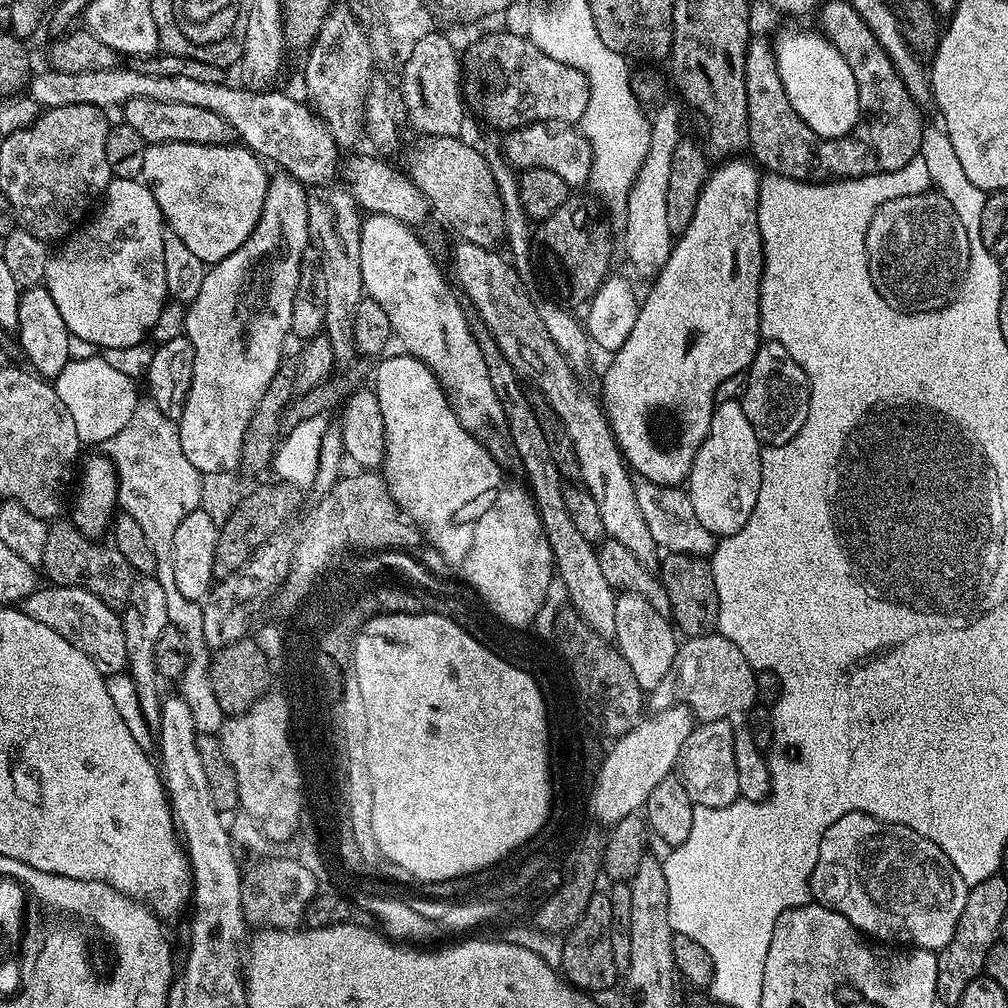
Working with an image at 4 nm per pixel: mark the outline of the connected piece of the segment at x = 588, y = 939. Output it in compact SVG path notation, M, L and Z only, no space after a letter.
M597 890L586 905L586 914L582 914L582 918L578 918L575 926L563 937L564 953L560 956L559 967L567 983L585 994L604 992L615 984L617 987L618 969L614 962L614 946L610 942L613 922L614 910L610 906L608 892Z

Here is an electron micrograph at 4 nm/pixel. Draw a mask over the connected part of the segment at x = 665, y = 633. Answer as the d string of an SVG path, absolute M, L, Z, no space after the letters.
M622 592L614 606L614 630L614 646L626 658L626 666L630 666L634 678L638 678L638 686L645 690L656 688L672 668L678 647L678 632L669 617L658 614L646 597Z

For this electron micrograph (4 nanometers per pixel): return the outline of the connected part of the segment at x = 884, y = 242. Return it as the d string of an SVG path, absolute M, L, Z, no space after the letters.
M936 190L929 191L912 192L909 196L896 196L893 200L884 198L876 207L874 218L870 218L868 223L866 250L870 278L884 301L902 312L933 312L946 307L956 299L970 260L966 226L944 196Z

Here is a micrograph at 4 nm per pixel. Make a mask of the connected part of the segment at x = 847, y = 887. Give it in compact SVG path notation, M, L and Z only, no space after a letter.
M865 812L842 814L818 846L818 862L812 875L812 896L815 903L842 914L865 937L876 942L891 942L896 946L914 948L944 948L962 918L970 885L946 858L946 854L930 838L922 838L914 830L901 824L887 824Z

